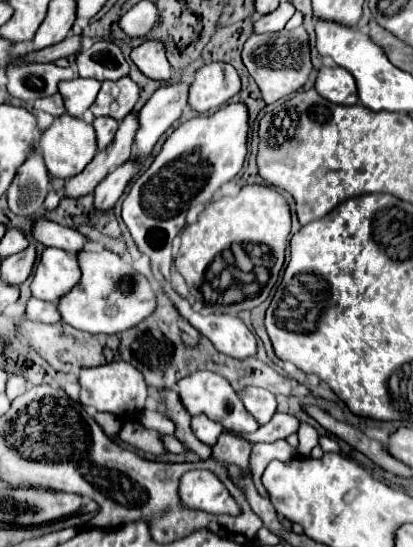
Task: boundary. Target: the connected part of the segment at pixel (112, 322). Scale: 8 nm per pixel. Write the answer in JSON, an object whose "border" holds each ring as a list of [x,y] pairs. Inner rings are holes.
{"border":[[[81,251],[77,255],[81,281],[59,301],[65,323],[87,333],[121,333],[155,313],[155,291],[145,275],[113,251]]]}

